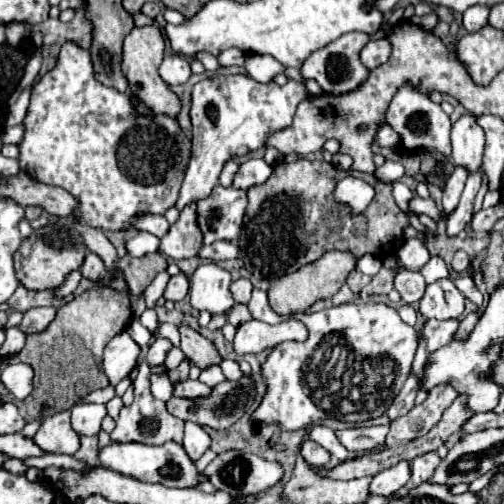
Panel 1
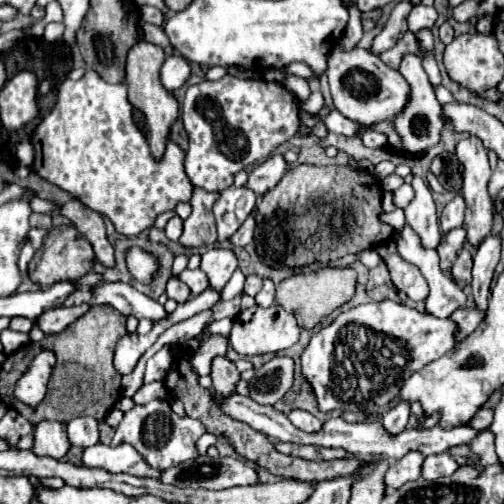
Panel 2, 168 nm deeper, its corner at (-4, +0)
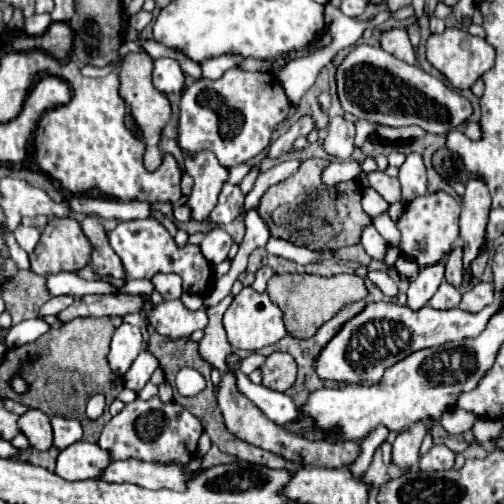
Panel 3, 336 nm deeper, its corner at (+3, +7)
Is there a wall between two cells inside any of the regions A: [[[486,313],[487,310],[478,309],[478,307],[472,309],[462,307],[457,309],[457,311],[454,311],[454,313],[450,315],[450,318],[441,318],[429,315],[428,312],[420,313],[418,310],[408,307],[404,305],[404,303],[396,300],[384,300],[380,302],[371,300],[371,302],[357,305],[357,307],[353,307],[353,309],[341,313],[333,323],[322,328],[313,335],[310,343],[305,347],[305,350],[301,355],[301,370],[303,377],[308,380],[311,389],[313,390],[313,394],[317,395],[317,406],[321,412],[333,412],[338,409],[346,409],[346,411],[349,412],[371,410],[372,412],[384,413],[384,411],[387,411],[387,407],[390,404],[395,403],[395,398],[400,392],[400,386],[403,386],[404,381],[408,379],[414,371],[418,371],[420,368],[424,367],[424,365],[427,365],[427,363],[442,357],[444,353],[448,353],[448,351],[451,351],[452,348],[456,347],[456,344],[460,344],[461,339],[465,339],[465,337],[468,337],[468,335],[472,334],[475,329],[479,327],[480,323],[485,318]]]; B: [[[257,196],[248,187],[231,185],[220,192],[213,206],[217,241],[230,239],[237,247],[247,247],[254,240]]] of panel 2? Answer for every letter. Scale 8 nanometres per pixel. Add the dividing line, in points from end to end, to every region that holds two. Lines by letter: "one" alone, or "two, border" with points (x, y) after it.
A: two, border (448, 318), (457, 327), (456, 336), (460, 340)
B: two, border (254, 207), (231, 235), (230, 239)

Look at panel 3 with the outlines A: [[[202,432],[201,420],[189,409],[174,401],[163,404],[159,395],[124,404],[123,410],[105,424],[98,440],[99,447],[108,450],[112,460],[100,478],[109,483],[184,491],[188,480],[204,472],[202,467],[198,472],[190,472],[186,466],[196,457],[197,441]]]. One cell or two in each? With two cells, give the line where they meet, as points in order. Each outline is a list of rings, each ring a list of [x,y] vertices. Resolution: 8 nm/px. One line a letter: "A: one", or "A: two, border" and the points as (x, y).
A: two, border (112, 461), (128, 458), (145, 459), (148, 461), (174, 460), (185, 465)

